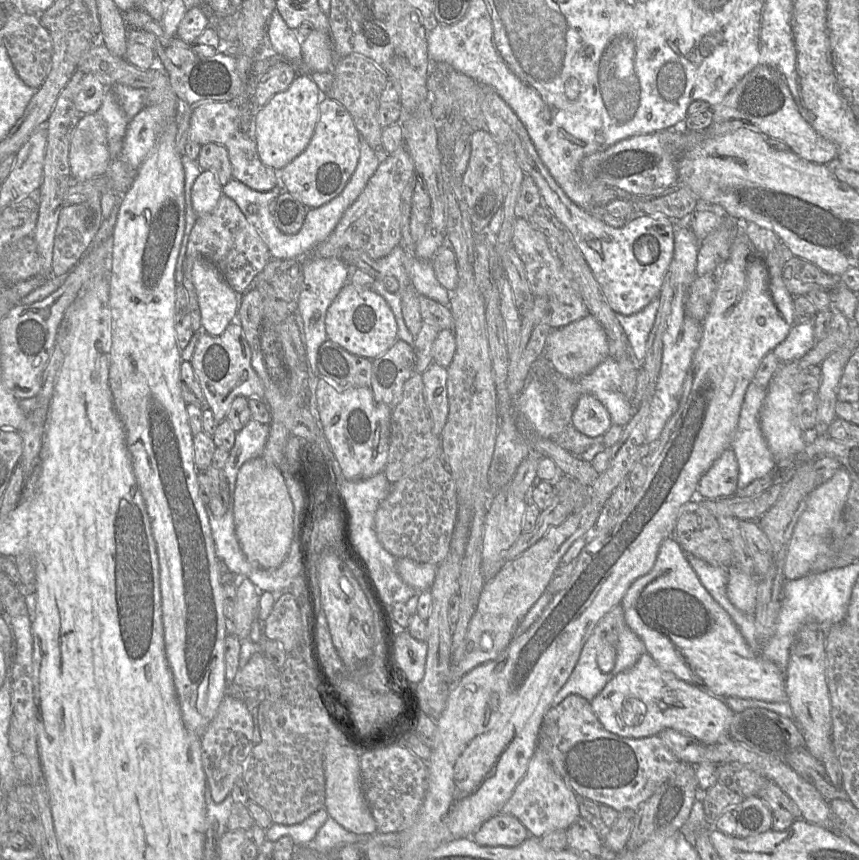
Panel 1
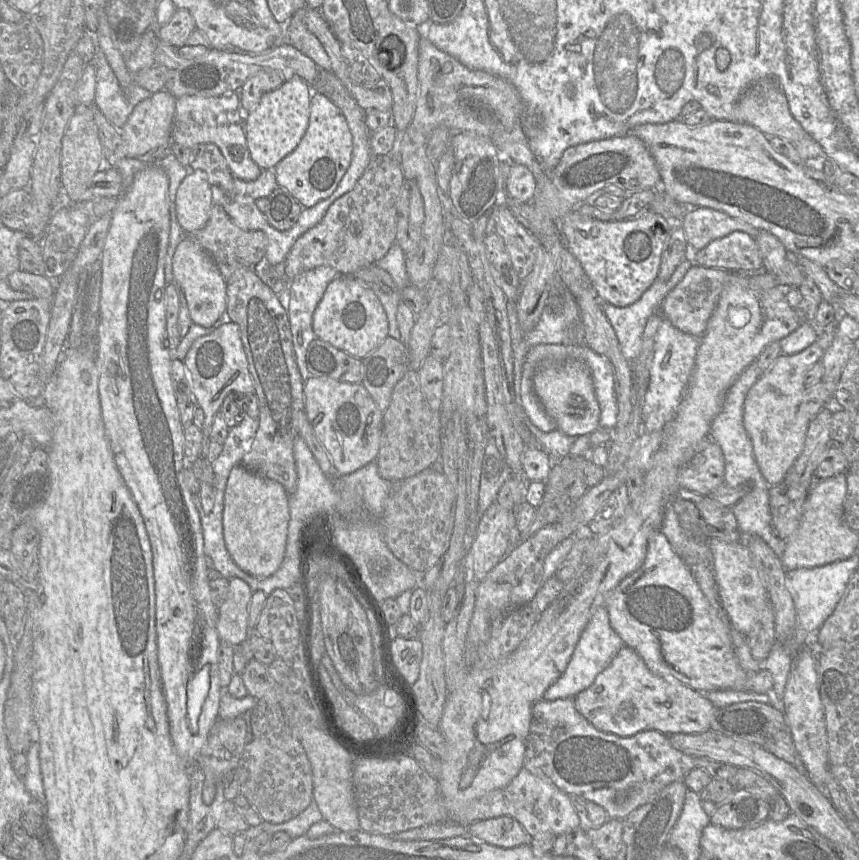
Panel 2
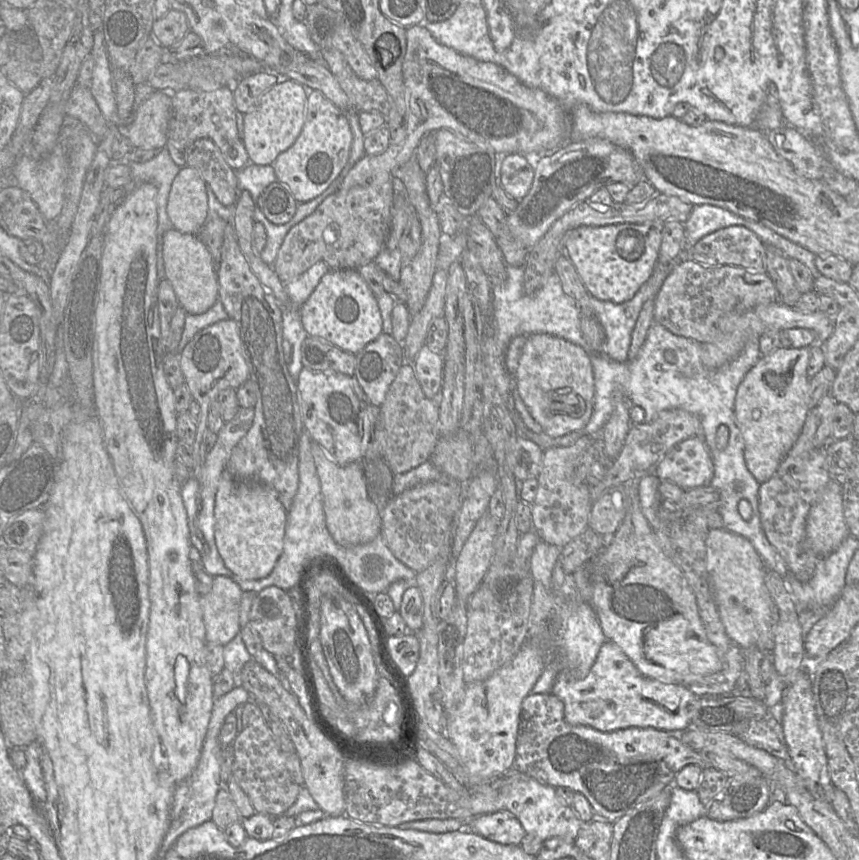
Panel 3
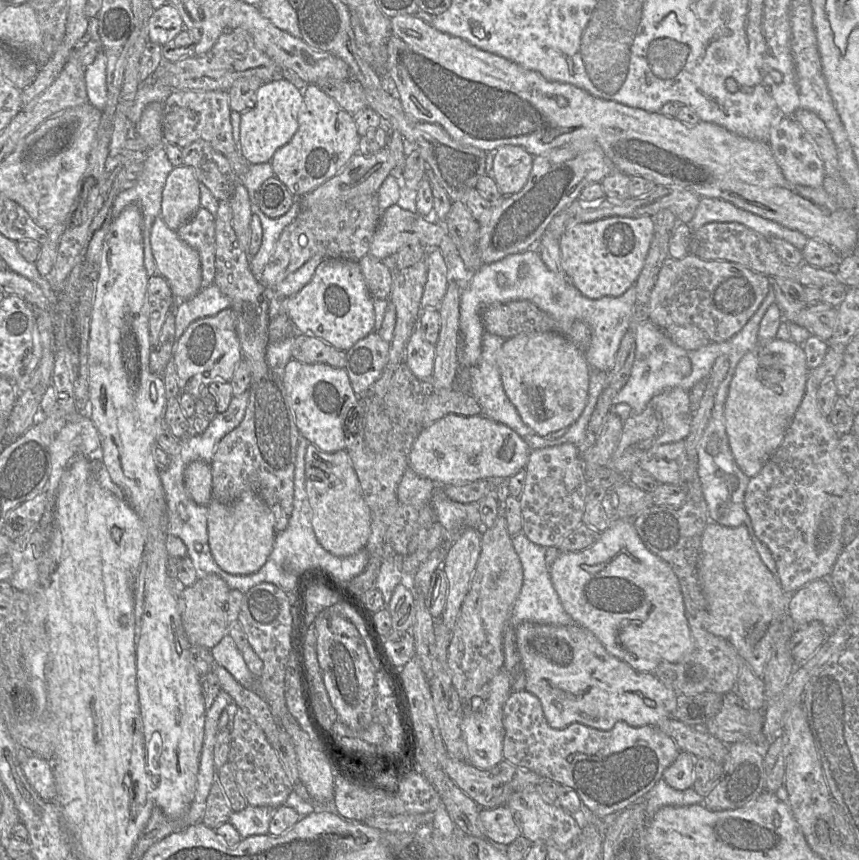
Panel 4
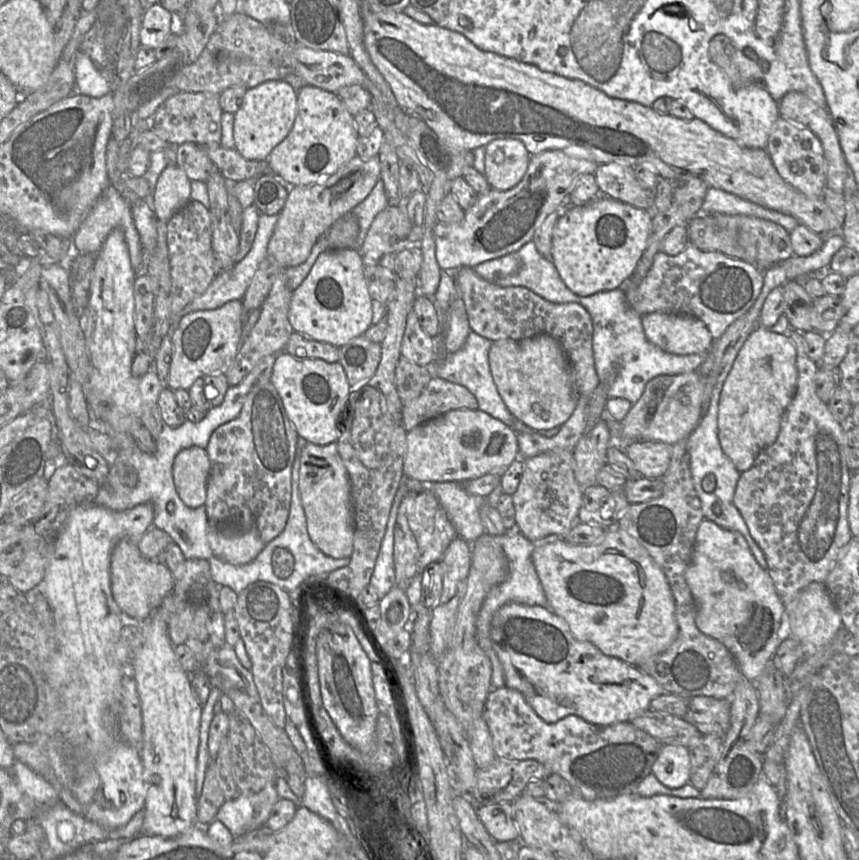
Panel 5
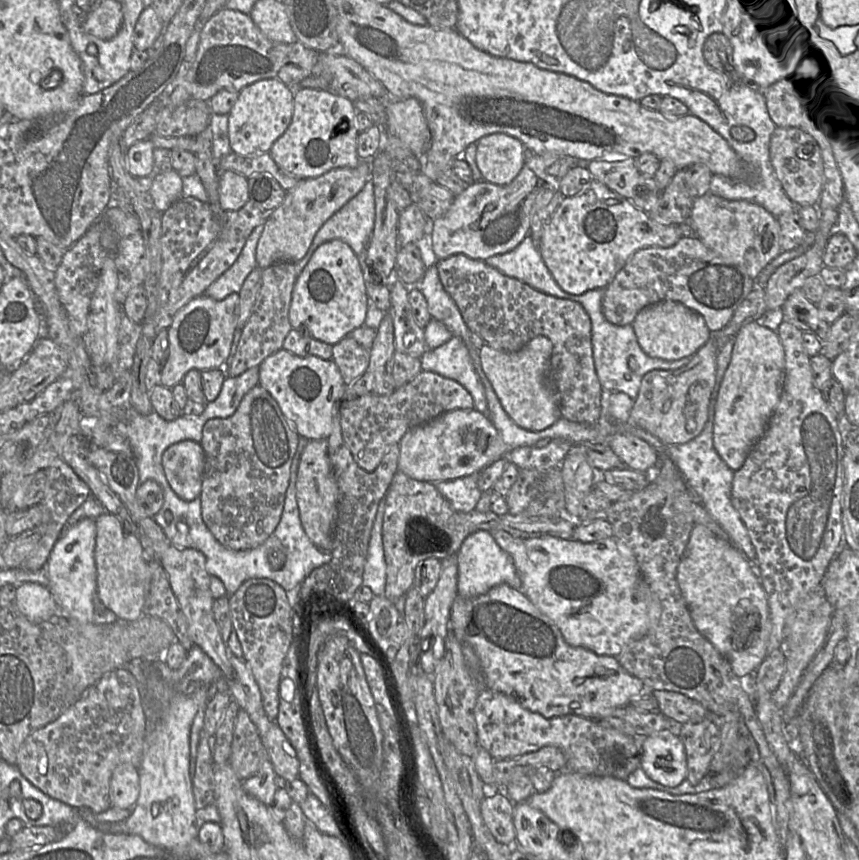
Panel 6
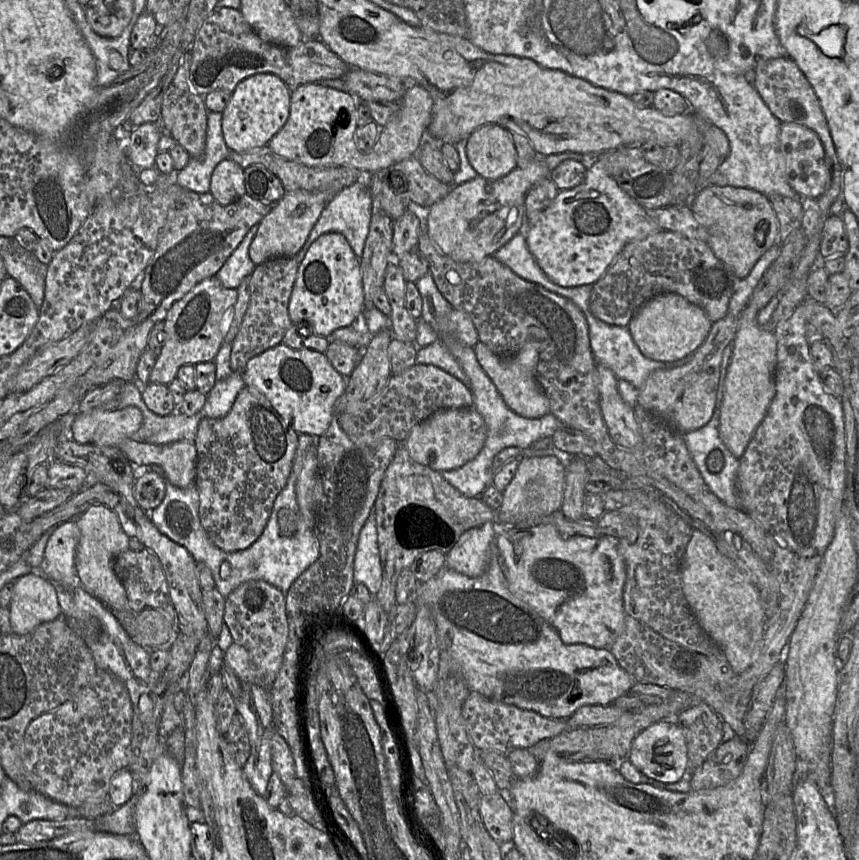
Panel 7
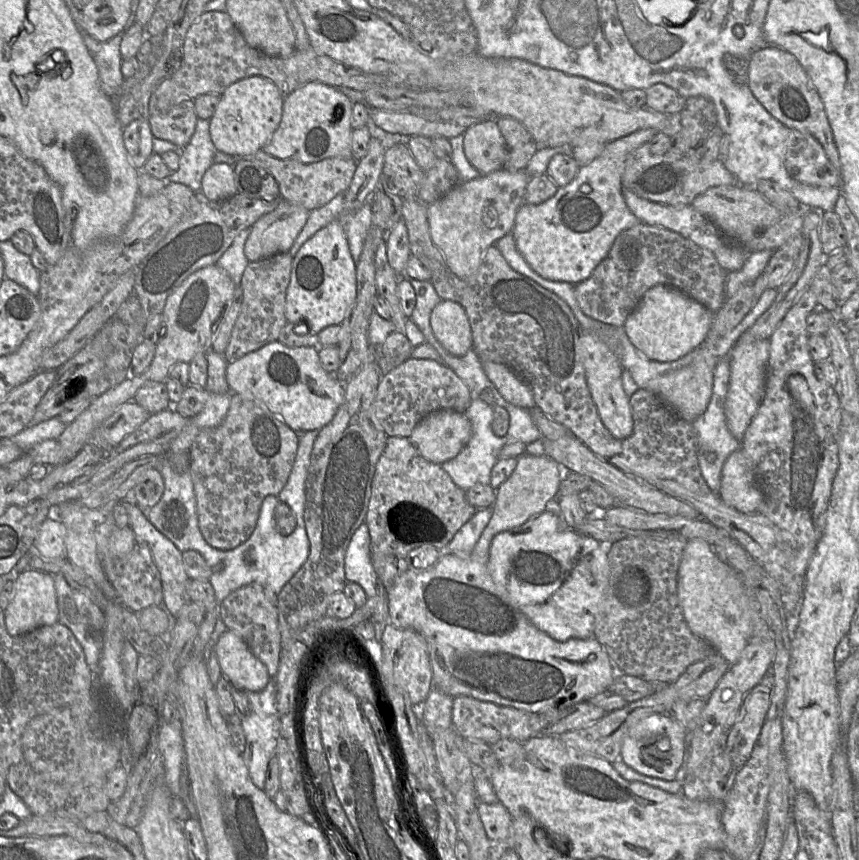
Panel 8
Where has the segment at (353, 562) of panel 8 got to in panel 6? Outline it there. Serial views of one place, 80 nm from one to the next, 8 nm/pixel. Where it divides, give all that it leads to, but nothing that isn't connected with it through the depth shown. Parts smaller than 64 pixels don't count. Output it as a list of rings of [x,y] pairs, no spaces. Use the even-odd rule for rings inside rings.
[[[385,500],[378,507],[372,527],[369,549],[363,572],[363,584],[370,587],[375,596],[384,595],[386,584],[386,561],[384,556],[382,526]]]

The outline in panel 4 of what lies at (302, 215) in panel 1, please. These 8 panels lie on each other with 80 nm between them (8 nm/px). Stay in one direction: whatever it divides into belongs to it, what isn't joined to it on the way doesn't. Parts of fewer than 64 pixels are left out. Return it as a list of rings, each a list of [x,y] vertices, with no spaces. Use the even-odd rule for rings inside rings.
[[[276,176],[265,180],[257,191],[257,206],[269,218],[279,218],[286,214],[295,200]]]

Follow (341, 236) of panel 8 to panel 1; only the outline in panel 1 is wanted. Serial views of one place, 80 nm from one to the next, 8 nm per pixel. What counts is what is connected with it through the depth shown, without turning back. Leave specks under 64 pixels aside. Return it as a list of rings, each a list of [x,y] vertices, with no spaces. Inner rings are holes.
[[[347,283],[329,306],[325,317],[328,340],[351,354],[373,360],[399,339],[395,316],[386,301],[372,290],[358,290]]]

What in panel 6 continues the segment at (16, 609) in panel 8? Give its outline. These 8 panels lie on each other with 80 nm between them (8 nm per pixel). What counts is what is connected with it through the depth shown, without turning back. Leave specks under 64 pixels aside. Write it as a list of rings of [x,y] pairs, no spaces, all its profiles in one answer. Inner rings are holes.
[[[35,582],[17,587],[15,607],[30,621],[48,621],[60,610],[50,589]]]

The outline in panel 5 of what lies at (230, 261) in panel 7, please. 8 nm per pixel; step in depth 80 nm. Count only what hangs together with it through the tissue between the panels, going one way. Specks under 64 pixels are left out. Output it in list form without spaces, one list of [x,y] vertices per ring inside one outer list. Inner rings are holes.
[[[260,212],[258,229],[250,251],[243,259],[237,262],[233,268],[228,271],[219,272],[207,290],[201,296],[189,303],[183,310],[179,312],[179,314],[177,314],[177,316],[173,319],[173,323],[170,326],[168,335],[172,335],[172,333],[179,326],[181,318],[188,313],[200,310],[217,309],[231,300],[243,299],[247,287],[249,286],[255,272],[259,268],[261,262],[267,257],[268,243],[274,232],[277,220],[278,215],[267,215]]]

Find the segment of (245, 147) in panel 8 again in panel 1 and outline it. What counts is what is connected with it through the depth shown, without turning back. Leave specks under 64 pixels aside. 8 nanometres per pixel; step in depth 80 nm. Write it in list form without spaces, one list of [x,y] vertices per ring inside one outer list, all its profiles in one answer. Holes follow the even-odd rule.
[[[300,73],[287,90],[275,94],[266,104],[254,111],[252,119],[247,123],[247,133],[253,138],[259,158],[264,165],[281,170],[307,148],[319,119],[319,103],[323,95],[326,94],[319,90],[308,74]]]

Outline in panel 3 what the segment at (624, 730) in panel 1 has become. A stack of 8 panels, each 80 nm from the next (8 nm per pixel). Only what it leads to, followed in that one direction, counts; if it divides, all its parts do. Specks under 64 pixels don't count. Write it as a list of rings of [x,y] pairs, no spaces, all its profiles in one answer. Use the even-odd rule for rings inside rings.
[[[605,642],[589,674],[583,679],[559,671],[551,694],[564,704],[564,717],[571,725],[590,726],[602,732],[638,727],[680,734],[690,727],[690,705],[697,696],[687,687],[643,675],[615,643]]]

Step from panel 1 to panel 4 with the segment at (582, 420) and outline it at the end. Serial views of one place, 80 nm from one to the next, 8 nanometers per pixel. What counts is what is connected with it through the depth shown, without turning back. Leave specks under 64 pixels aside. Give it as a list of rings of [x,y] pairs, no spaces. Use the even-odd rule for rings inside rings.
[[[540,332],[508,338],[498,352],[497,364],[507,397],[535,433],[547,436],[560,429],[567,430],[583,412],[591,366],[585,354],[563,335]]]

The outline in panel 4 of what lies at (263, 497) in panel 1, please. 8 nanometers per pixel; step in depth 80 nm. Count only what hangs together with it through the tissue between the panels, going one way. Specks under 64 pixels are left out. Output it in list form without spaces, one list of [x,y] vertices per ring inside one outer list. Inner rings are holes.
[[[243,493],[231,503],[211,500],[208,504],[208,543],[217,565],[235,575],[257,572],[270,556],[276,531],[275,517],[267,503],[256,493]]]

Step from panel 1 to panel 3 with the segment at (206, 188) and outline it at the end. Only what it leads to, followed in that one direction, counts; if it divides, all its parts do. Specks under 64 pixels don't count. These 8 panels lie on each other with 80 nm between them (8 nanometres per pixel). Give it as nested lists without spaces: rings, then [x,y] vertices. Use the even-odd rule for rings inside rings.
[[[188,165],[174,178],[167,200],[167,215],[173,229],[197,234],[208,216],[206,182],[199,171]]]

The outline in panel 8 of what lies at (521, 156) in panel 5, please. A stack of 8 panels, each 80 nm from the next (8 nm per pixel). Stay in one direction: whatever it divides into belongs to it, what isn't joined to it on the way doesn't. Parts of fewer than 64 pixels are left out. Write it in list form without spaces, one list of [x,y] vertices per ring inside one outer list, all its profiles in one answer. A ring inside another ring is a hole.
[[[497,119],[482,120],[470,126],[463,133],[463,149],[467,160],[481,175],[502,170],[508,158]]]

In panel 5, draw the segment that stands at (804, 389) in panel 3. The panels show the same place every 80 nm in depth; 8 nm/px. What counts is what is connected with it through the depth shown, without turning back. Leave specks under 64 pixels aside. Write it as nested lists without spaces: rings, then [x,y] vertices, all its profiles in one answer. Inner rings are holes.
[[[757,326],[745,340],[724,382],[718,408],[719,442],[739,472],[749,470],[758,454],[776,441],[797,380],[796,348],[788,334]]]

